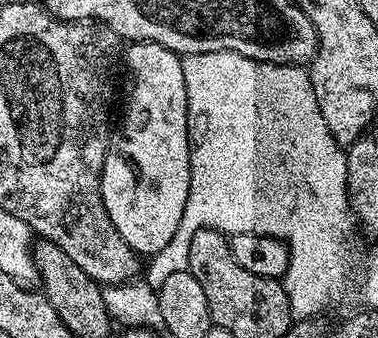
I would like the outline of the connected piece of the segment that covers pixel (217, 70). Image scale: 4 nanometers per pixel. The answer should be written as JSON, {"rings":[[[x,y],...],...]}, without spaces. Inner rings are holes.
{"rings":[[[216,51],[215,53],[187,53],[182,57],[184,67],[184,87],[188,87],[188,131],[190,132],[190,186],[188,187],[188,203],[184,203],[184,219],[180,219],[180,227],[176,227],[176,235],[159,253],[149,258],[149,280],[155,286],[164,283],[168,275],[184,273],[188,270],[188,247],[192,243],[192,235],[204,227],[216,229],[223,235],[235,233],[255,233],[261,237],[274,237],[286,242],[290,251],[290,262],[286,268],[284,284],[290,316],[294,321],[309,321],[317,318],[326,309],[330,297],[338,301],[346,293],[350,285],[350,276],[354,273],[354,265],[350,262],[350,236],[356,230],[356,218],[350,208],[350,196],[346,193],[346,154],[343,146],[328,131],[328,123],[324,123],[324,115],[320,115],[320,107],[316,99],[316,91],[312,91],[310,74],[305,68],[296,65],[273,65],[267,61],[248,59],[244,55]]]}

